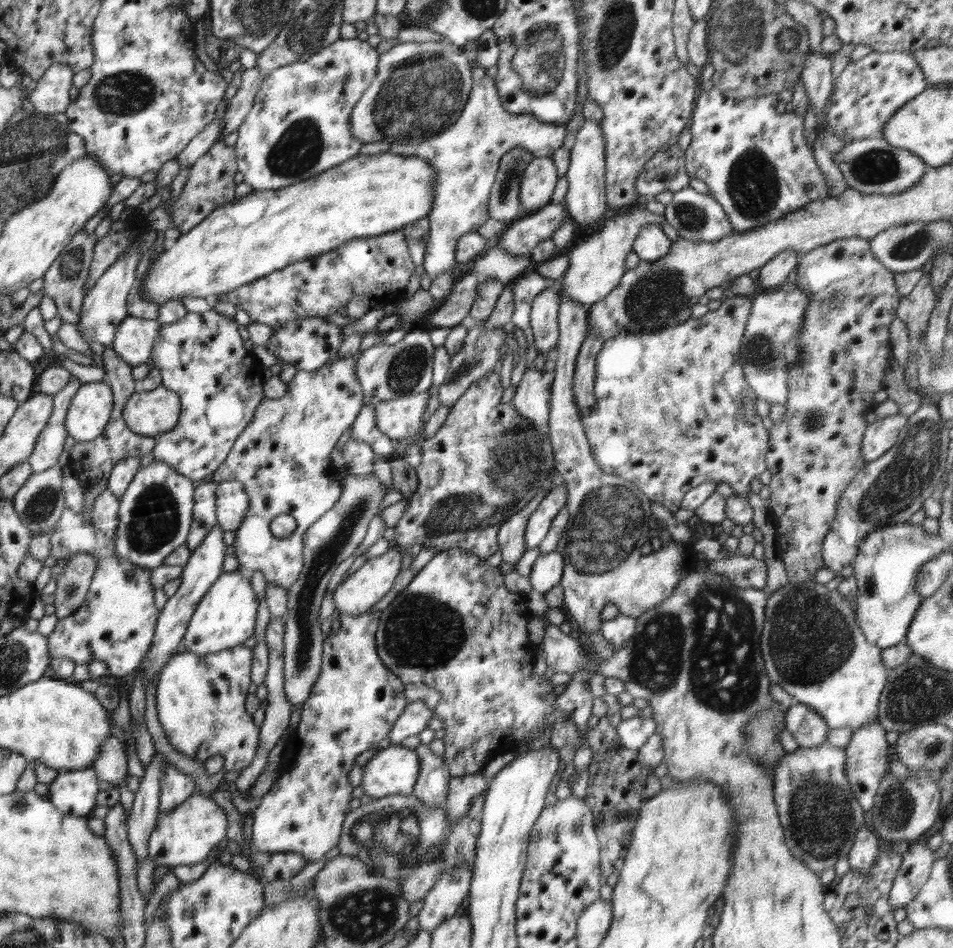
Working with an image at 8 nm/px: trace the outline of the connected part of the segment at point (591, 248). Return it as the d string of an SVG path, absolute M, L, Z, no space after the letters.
M643 205L626 209L622 214L605 219L600 228L589 235L586 242L577 244L568 253L569 268L560 282L560 298L568 297L571 301L590 306L619 286L622 275L627 271L626 256L633 251L633 242L645 224L665 222L663 215L654 214Z

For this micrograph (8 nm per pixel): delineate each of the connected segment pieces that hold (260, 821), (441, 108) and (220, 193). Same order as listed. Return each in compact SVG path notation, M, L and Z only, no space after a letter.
M380 611L340 617L341 625L323 640L321 669L310 696L302 704L301 722L286 738L279 761L280 778L273 782L252 812L251 848L254 852L300 853L308 864L320 860L337 846L343 820L350 812L349 804L353 799L354 786L348 782L348 773L355 758L388 737L388 731L408 704L404 696L405 683L382 664L375 649Z
M404 42L380 56L377 73L362 93L350 116L350 135L372 142L406 142L408 130L416 128L422 134L448 128L458 121L472 88L470 58L466 50L442 42Z
M216 142L189 168L189 177L178 199L173 203L172 227L177 226L186 234L193 226L202 222L215 208L236 200L234 176L237 172L237 156L233 146Z

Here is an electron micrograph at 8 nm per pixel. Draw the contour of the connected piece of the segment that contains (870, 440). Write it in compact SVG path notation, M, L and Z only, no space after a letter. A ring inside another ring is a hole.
M901 413L875 420L864 431L861 442L861 455L866 463L878 460L887 450L894 446L900 429L906 424L906 416Z

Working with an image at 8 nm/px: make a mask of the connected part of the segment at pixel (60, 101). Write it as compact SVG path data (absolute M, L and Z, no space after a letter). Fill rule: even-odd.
M54 64L50 66L48 72L39 80L33 92L30 93L27 100L27 106L33 108L39 113L45 113L48 115L56 115L58 112L64 112L66 106L71 103L70 94L68 90L72 88L72 69L66 64Z

